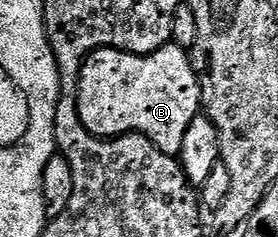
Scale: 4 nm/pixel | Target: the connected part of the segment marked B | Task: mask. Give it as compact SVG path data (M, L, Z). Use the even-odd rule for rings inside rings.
M174 41L168 42L168 47L157 47L146 53L117 47L99 47L92 51L83 60L79 70L79 82L75 84L75 104L81 125L90 135L99 139L113 139L128 133L143 135L153 141L161 153L177 157L181 153L181 141L185 141L185 129L189 129L201 111L199 78L195 76L190 54L184 48L177 46Z

